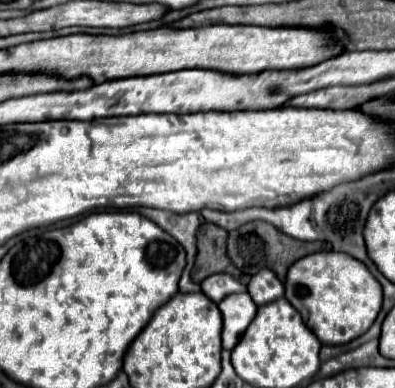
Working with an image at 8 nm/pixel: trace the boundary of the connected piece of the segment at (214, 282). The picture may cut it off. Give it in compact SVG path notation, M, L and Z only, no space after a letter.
M216 273L216 275L210 275L208 279L202 281L202 291L214 303L220 303L224 297L228 297L232 293L246 291L246 287L240 281L236 281L232 275L228 275L228 273Z

